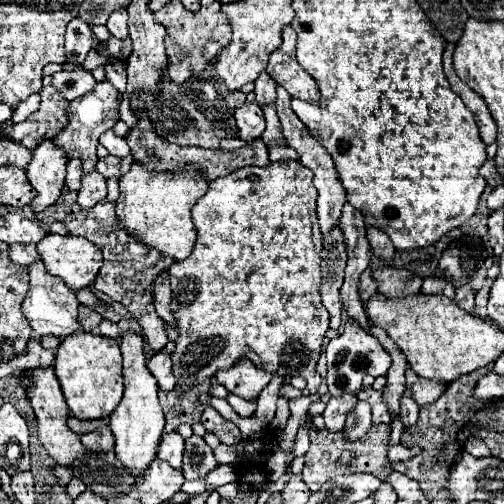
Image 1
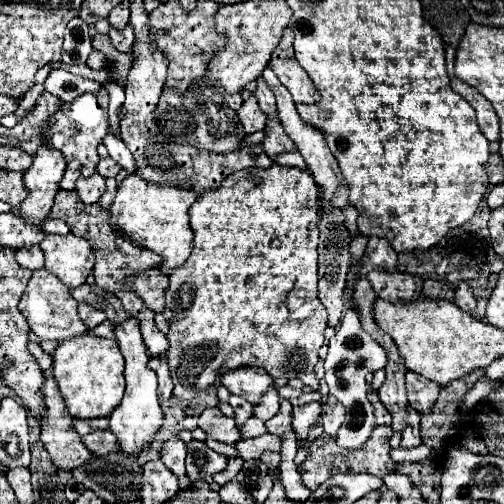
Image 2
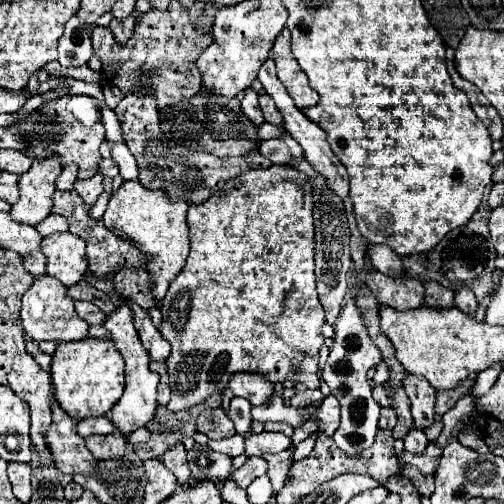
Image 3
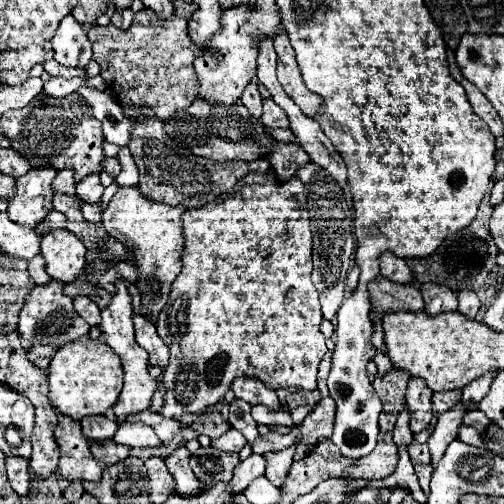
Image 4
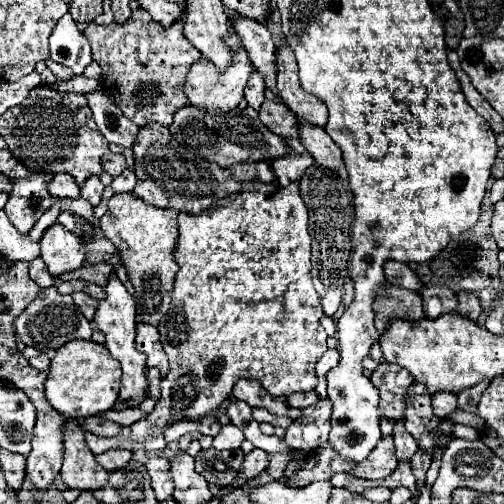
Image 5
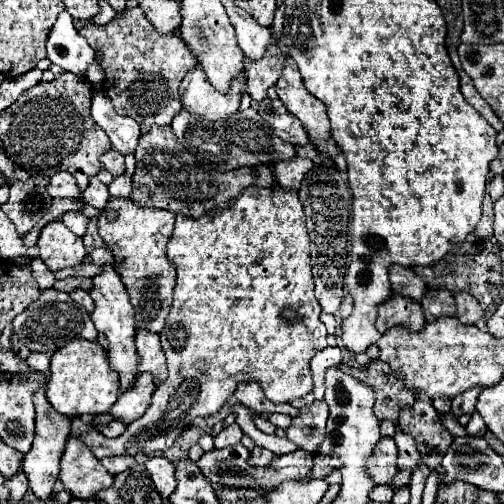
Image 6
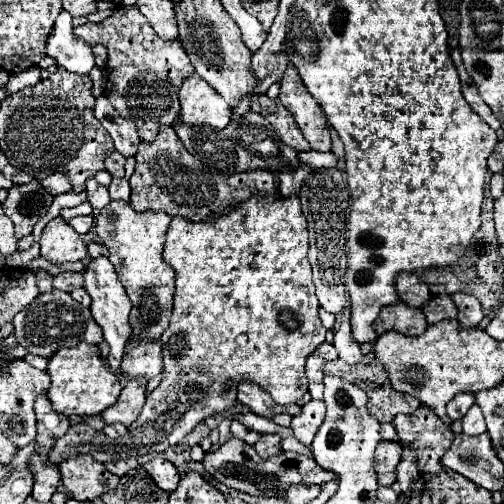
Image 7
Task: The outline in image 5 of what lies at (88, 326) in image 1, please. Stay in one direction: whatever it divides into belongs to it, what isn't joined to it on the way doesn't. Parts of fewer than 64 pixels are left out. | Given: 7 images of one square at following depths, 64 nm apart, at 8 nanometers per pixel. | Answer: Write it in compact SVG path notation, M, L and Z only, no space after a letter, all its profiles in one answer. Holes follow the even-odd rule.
M76 292L76 294L72 294L72 298L74 298L74 304L82 310L82 314L92 322L92 318L94 318L94 314L96 314L98 302L96 302L92 296L84 294L84 292Z

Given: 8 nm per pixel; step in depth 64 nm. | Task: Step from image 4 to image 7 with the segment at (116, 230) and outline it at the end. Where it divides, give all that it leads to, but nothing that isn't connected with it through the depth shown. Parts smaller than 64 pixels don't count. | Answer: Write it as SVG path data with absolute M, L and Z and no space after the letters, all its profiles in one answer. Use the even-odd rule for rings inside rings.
M112 200L106 208L100 210L96 218L96 232L102 244L108 248L108 258L116 268L120 282L126 288L128 298L132 300L130 324L132 340L158 340L168 328L168 318L172 314L172 294L174 294L174 268L164 264L162 250L172 216L162 210L144 210L136 212L124 200Z

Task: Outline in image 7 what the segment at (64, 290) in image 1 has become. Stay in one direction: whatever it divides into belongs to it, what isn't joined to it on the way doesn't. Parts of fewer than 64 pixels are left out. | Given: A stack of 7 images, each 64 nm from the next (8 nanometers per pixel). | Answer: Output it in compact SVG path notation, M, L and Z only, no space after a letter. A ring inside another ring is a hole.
M52 290L46 294L40 294L28 308L18 312L14 316L14 334L20 346L24 346L30 354L40 354L40 356L52 356L58 348L62 346L72 346L72 332L80 332L80 338L90 342L90 344L100 344L102 342L102 332L100 326L92 320L90 310L78 304L68 292L62 290Z

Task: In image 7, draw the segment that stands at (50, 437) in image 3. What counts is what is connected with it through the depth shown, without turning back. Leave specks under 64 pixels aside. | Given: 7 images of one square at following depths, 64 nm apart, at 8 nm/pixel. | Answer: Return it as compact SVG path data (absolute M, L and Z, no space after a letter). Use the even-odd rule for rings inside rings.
M76 454L58 464L66 492L76 500L94 500L116 488L118 478L90 454Z

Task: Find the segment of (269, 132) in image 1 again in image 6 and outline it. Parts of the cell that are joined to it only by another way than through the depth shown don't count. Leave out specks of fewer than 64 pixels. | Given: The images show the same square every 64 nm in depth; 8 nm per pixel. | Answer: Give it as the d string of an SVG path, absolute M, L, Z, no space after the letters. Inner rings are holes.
M294 156L290 160L278 162L274 166L274 176L278 180L278 184L284 190L298 190L300 188L300 180L304 178L304 174L314 166L314 162L310 158L300 158Z

